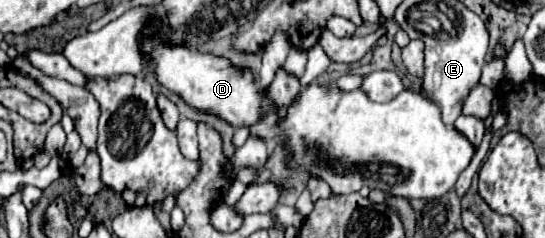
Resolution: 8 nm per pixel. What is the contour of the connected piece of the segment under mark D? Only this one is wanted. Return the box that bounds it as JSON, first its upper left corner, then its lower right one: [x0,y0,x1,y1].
[139,23,473,199]

